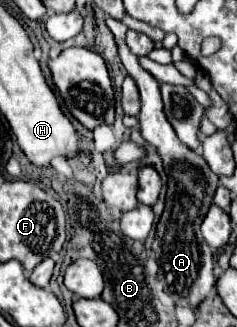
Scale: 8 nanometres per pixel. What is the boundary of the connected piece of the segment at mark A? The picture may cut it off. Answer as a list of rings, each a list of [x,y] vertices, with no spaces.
[[[112,17],[106,19],[106,25],[116,37],[116,45],[118,45],[118,53],[120,53],[124,69],[134,79],[134,83],[140,91],[140,101],[142,101],[142,109],[138,115],[140,133],[150,145],[154,145],[158,149],[158,155],[164,161],[164,171],[168,175],[166,207],[164,207],[164,213],[156,227],[156,239],[152,243],[152,251],[156,253],[156,261],[160,265],[158,281],[162,283],[166,295],[170,295],[170,299],[176,305],[190,307],[196,311],[200,307],[200,303],[212,293],[214,283],[216,283],[216,277],[212,273],[212,267],[214,267],[212,249],[208,247],[204,237],[200,237],[200,223],[210,209],[214,191],[218,187],[218,175],[214,175],[210,171],[204,157],[196,155],[190,147],[186,147],[176,137],[172,125],[168,123],[166,115],[162,111],[162,99],[160,99],[160,89],[158,89],[160,83],[140,65],[138,57],[128,49],[126,41],[124,41],[128,27]]]

